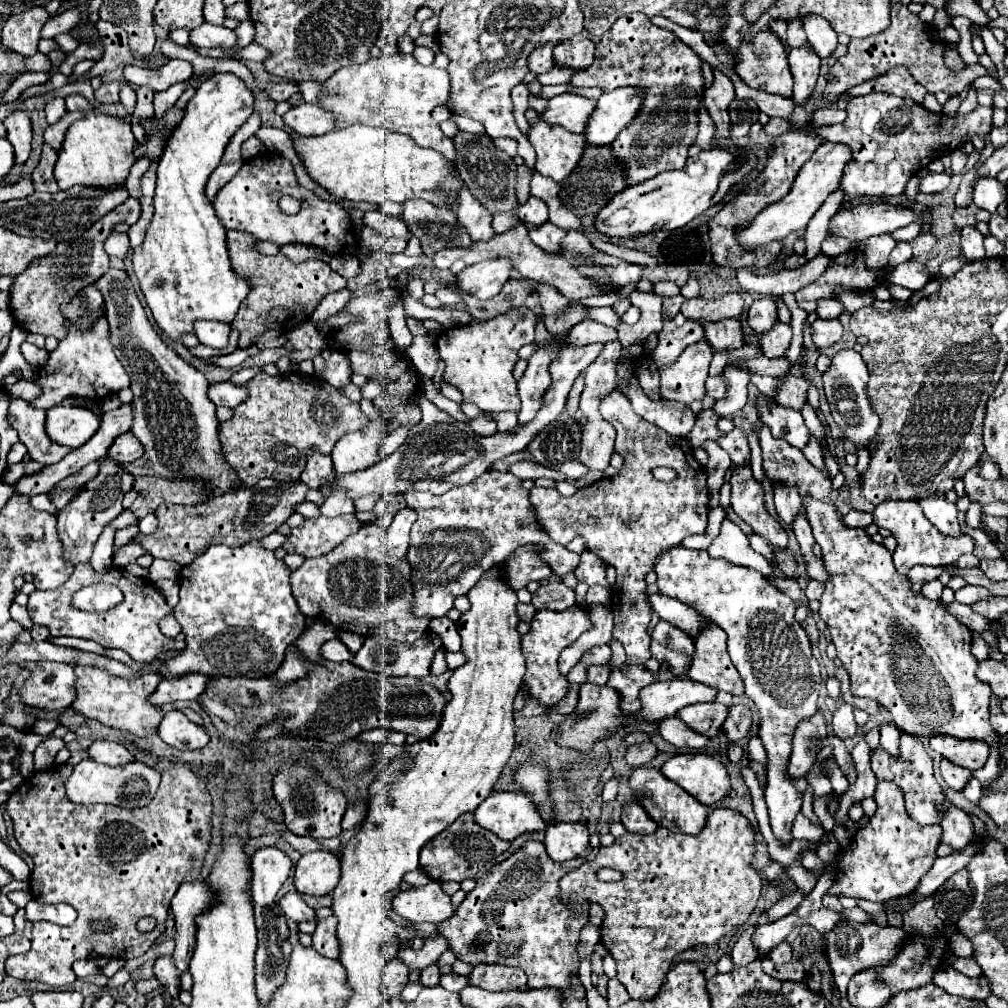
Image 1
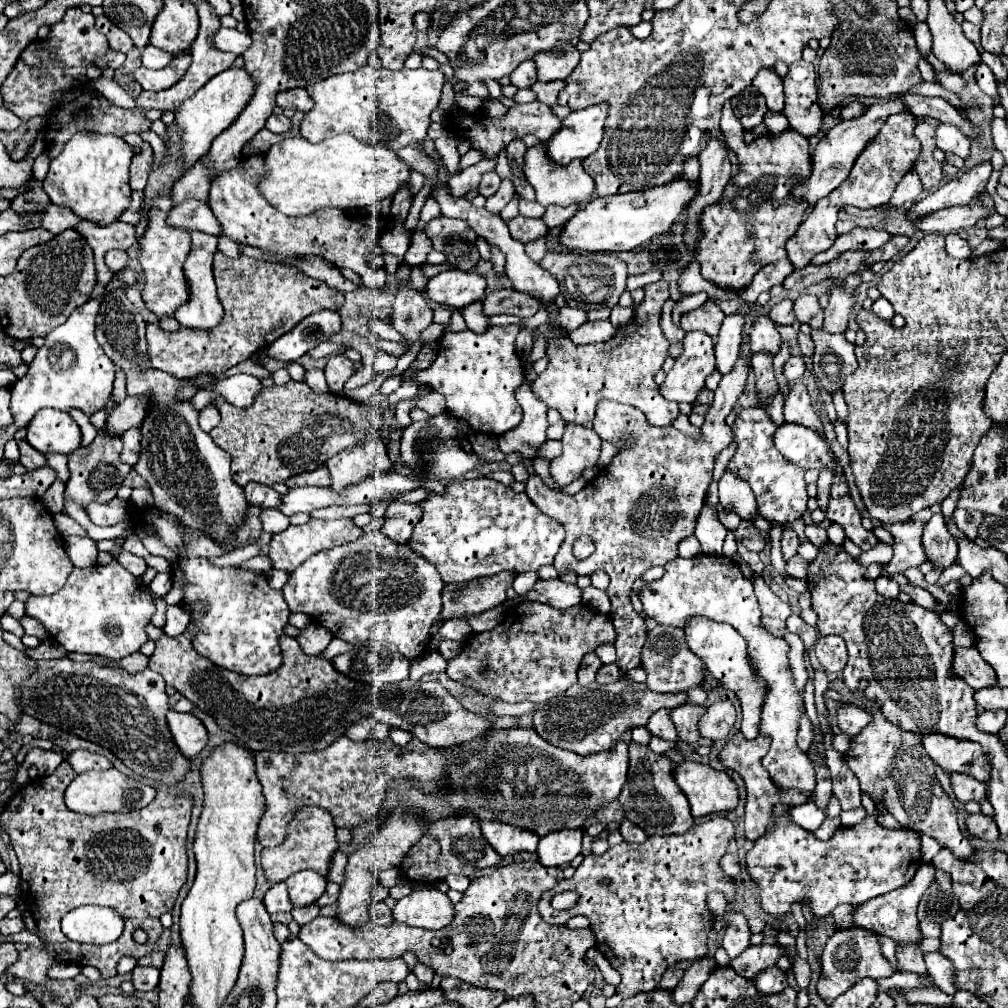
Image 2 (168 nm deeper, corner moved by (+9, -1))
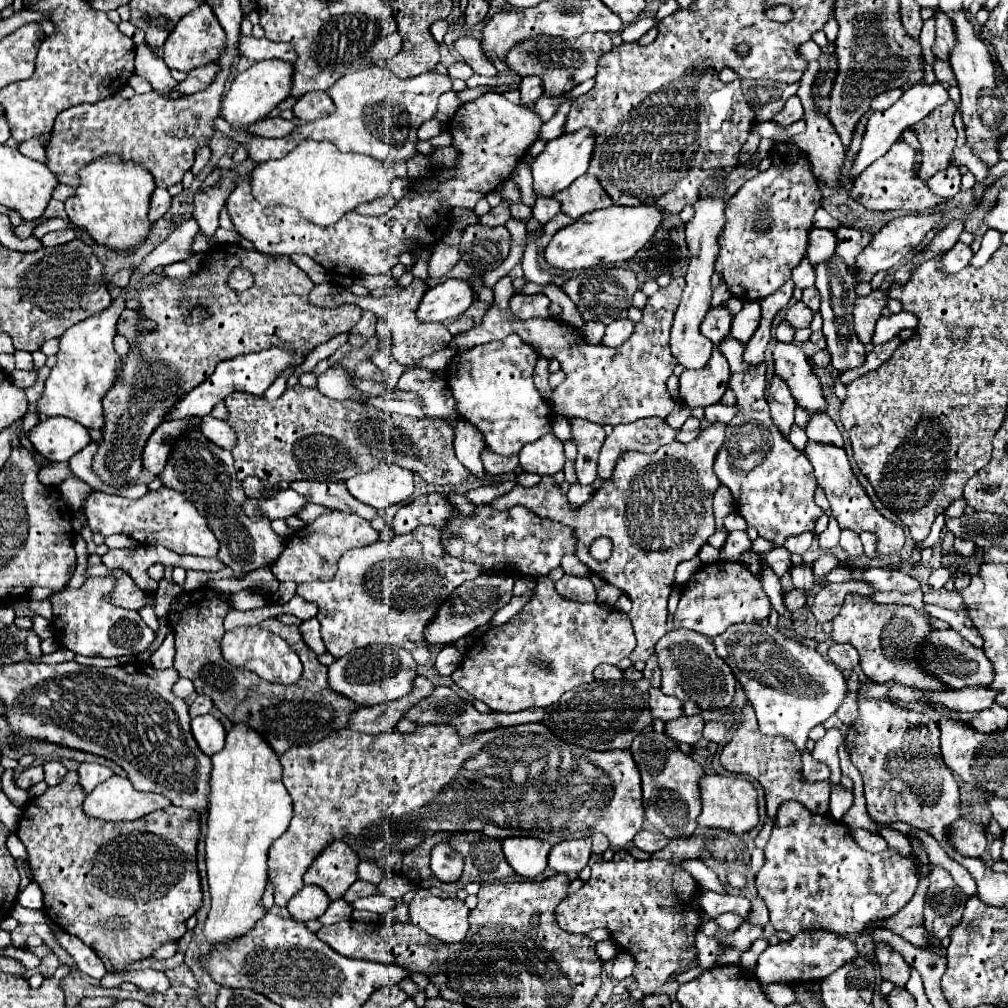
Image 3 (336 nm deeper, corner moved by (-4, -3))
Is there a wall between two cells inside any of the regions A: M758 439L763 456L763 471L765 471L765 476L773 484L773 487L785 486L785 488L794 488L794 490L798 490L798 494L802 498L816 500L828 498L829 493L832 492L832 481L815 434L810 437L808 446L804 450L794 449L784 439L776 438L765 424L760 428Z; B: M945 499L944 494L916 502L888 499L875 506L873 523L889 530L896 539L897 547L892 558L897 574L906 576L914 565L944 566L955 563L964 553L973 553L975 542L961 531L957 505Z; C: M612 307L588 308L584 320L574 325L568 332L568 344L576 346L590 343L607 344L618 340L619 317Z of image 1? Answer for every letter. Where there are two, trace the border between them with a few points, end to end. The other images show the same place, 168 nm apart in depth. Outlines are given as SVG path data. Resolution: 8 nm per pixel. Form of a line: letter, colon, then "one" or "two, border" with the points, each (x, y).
A: two, border (803, 450), (804, 456), (817, 469), (827, 473)
B: two, border (917, 500), (924, 516), (943, 534), (963, 534)
C: two, border (584, 319), (594, 320), (613, 326), (616, 329)

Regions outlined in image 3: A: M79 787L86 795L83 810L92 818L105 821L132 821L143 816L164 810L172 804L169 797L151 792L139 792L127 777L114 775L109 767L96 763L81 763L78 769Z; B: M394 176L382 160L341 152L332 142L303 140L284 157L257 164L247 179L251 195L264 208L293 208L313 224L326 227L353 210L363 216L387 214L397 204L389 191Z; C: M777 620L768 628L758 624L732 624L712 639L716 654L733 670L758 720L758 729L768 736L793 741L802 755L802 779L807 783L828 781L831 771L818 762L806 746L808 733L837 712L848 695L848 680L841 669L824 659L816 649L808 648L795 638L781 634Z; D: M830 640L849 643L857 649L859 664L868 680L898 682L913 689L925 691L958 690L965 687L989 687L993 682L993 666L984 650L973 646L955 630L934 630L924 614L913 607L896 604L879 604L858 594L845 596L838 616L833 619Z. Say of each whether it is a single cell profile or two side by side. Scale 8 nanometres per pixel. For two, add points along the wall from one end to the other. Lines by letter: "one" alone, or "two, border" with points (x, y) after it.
A: two, border (113, 775), (101, 781), (86, 795)
B: two, border (389, 193), (382, 197), (376, 197), (370, 202), (360, 203), (354, 209)
C: one
D: two, border (934, 630), (919, 646), (920, 653), (917, 659), (921, 666), (948, 688)

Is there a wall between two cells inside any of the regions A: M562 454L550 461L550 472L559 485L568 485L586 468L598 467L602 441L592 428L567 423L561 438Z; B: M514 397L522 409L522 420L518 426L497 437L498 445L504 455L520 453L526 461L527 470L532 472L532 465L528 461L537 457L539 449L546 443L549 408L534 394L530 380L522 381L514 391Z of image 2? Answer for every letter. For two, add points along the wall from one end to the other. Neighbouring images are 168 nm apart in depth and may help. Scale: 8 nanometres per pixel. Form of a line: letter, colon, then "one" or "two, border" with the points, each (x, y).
A: one
B: one

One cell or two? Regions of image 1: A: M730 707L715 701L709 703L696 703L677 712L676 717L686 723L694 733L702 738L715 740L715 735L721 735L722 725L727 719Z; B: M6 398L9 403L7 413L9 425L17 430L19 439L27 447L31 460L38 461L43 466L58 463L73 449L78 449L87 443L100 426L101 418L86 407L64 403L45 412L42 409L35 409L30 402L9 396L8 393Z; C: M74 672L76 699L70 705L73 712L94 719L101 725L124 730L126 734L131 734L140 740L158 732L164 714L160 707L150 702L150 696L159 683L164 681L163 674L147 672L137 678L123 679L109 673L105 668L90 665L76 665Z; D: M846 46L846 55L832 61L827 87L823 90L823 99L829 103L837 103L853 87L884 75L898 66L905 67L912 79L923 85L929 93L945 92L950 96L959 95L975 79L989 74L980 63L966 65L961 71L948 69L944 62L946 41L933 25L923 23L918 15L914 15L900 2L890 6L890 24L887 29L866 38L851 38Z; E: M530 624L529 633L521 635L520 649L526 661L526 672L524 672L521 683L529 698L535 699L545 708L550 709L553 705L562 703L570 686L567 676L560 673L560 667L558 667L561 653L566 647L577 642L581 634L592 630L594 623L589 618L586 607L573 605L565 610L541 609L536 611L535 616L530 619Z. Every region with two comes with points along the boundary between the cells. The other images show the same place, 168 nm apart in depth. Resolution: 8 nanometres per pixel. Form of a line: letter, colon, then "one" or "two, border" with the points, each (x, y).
A: one
B: two, border (46, 412), (44, 431), (47, 436), (55, 442), (72, 449)
C: one
D: one
E: one

